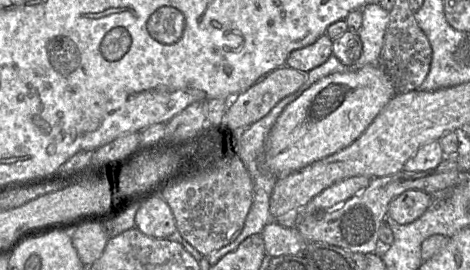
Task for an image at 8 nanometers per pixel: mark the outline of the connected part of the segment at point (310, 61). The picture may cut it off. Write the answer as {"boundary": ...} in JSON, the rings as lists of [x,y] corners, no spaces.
{"boundary":[[[323,34],[313,44],[292,51],[286,60],[286,66],[308,73],[332,55],[332,41]]]}

